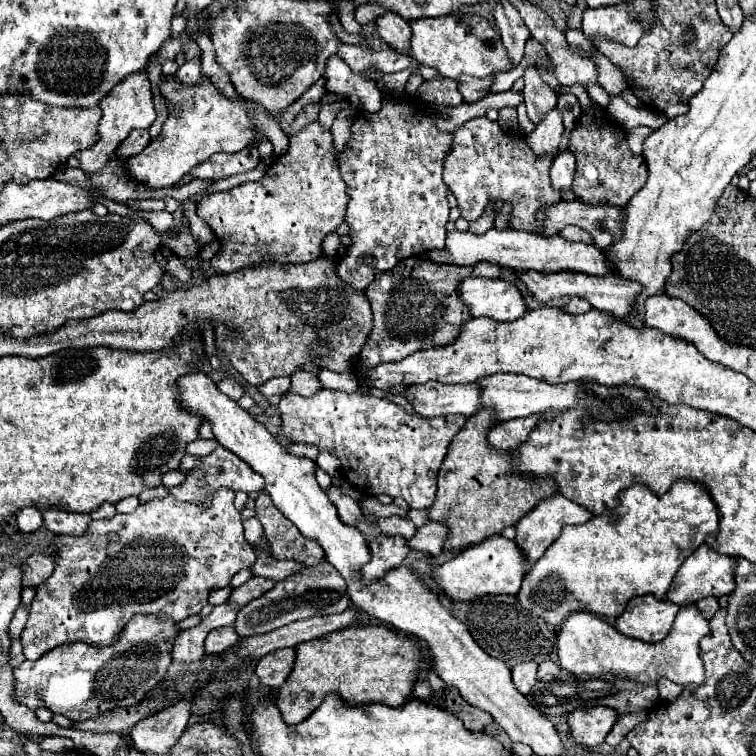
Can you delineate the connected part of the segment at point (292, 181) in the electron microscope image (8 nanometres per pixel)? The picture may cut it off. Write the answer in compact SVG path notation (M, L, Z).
M312 122L304 126L296 136L290 136L290 148L270 164L262 180L246 182L226 192L212 192L196 202L196 210L198 216L212 228L216 240L222 246L218 256L210 260L212 268L216 272L236 272L258 262L302 264L320 258L322 240L344 222L346 202L346 184L340 178L338 160L334 160L332 134L318 122Z

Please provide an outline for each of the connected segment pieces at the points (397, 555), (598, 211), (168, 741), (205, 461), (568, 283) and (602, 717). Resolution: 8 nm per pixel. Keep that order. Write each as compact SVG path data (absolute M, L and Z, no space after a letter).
M378 536L370 544L370 562L364 564L360 570L360 580L364 584L372 584L374 580L380 580L386 572L398 568L404 558L408 556L410 548L404 538L400 536Z
M562 200L554 206L542 208L536 214L536 220L542 224L538 234L542 236L556 236L564 226L580 226L590 236L594 246L606 250L614 238L620 236L620 222L624 218L624 210L616 206L590 206L580 200Z
M178 700L176 704L140 720L130 732L134 746L142 752L170 752L188 724L190 708L190 700Z
M218 446L212 454L202 456L200 464L186 474L184 482L180 482L176 488L170 488L170 494L176 500L180 500L180 502L198 504L198 502L208 500L208 496L212 496L212 492L216 492L218 488L234 488L234 490L244 490L244 492L260 492L260 488L264 488L264 478L260 474L256 474L236 454L226 450L224 446Z
M528 270L528 272L518 272L518 278L526 284L528 292L538 300L538 302L550 302L554 298L560 296L578 296L584 298L592 304L592 308L602 310L602 312L610 312L616 318L624 318L636 304L636 298L640 296L640 284L620 278L616 274L602 274L602 276L590 276L584 272L572 272L572 270L562 270L562 272L536 272L536 270Z
M608 706L578 708L568 714L568 726L576 742L582 746L598 746L612 730L618 714Z

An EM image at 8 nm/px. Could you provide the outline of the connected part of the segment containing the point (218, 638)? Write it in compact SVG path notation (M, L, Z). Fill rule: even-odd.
M222 626L222 628L214 628L204 642L204 654L220 654L226 648L234 646L238 642L236 630L232 626Z

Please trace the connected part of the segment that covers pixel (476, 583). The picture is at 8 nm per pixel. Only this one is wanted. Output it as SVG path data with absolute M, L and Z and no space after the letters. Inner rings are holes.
M504 536L486 538L432 570L432 578L440 590L458 602L470 602L486 594L518 594L524 574L524 554L514 540L506 540Z

